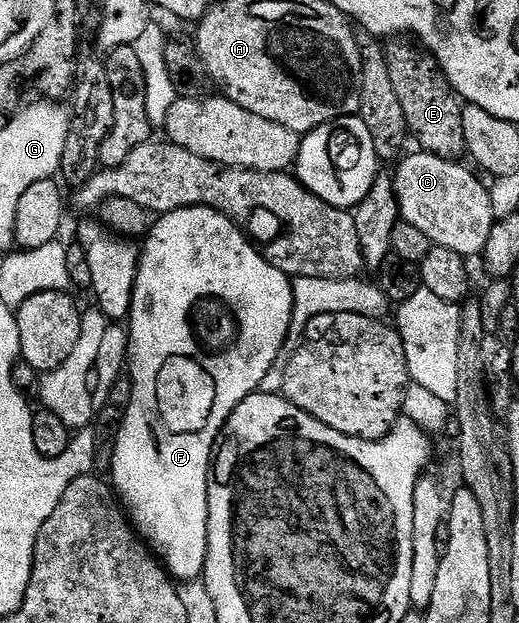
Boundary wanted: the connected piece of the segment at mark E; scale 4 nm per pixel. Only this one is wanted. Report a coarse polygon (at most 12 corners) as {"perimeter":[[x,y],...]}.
{"perimeter":[[413,40],[383,46],[422,151],[466,153],[463,102]]}

